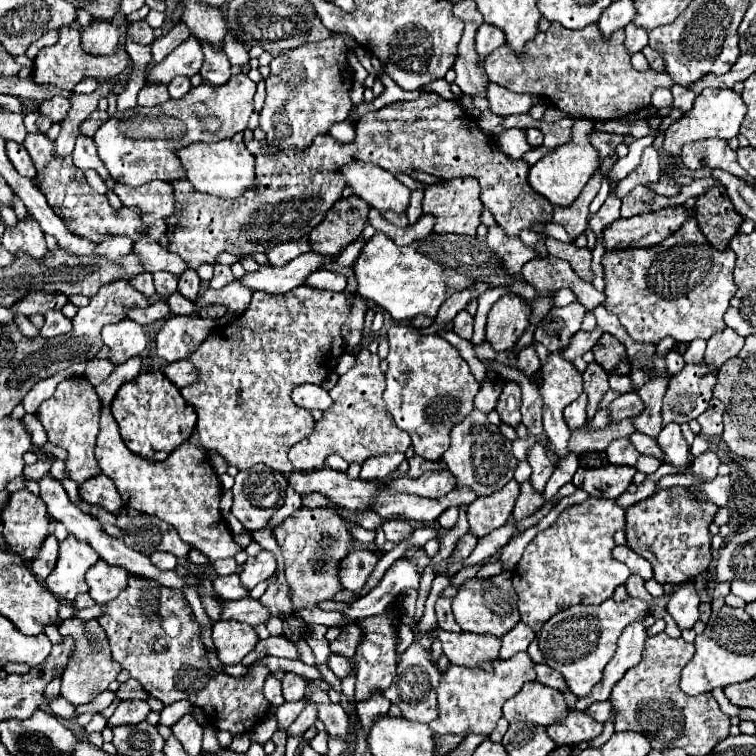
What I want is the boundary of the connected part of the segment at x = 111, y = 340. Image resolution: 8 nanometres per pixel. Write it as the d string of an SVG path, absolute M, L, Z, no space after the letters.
M130 319L106 325L102 329L102 341L112 349L112 361L118 365L140 355L148 343L142 327Z

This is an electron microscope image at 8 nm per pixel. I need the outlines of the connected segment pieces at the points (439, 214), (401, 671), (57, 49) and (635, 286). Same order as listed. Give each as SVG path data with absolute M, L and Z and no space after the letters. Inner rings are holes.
M460 177L460 179L442 179L442 183L428 185L424 191L422 211L432 213L436 217L434 231L436 233L458 233L458 235L476 235L476 227L480 225L480 215L484 205L478 199L480 183L476 177Z
M412 643L400 657L398 661L398 671L392 681L392 685L384 691L384 697L396 703L402 709L402 717L418 723L430 723L432 719L438 717L436 711L436 687L438 687L440 671L434 667L430 657L424 653L420 643Z
M64 27L64 29L60 29L60 41L52 47L42 49L36 55L32 79L38 85L54 85L58 89L72 91L84 77L96 77L98 81L104 81L104 79L120 75L126 69L126 65L128 65L128 53L124 51L124 47L118 47L118 51L112 57L92 57L92 55L84 53L84 49L80 45L80 31L74 27Z
M694 219L686 221L672 237L664 239L660 245L604 253L602 267L606 281L606 301L602 305L620 319L634 341L658 345L664 337L672 337L676 343L690 343L694 339L710 339L714 333L726 327L722 317L736 293L736 285L732 281L734 253L732 249L714 249L700 233L700 227Z

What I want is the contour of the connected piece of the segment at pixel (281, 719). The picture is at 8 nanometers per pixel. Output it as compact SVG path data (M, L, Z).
M302 699L302 701L296 701L296 703L282 703L282 705L278 707L278 711L276 711L278 727L280 727L280 729L288 729L288 727L294 723L294 719L300 715L300 711L304 709L304 705L306 705L304 699Z

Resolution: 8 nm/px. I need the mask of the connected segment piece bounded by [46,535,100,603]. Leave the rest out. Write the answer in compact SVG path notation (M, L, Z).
M72 535L60 543L56 567L46 577L46 587L62 601L72 603L76 595L88 593L84 573L98 561L98 553L88 545L76 541Z

